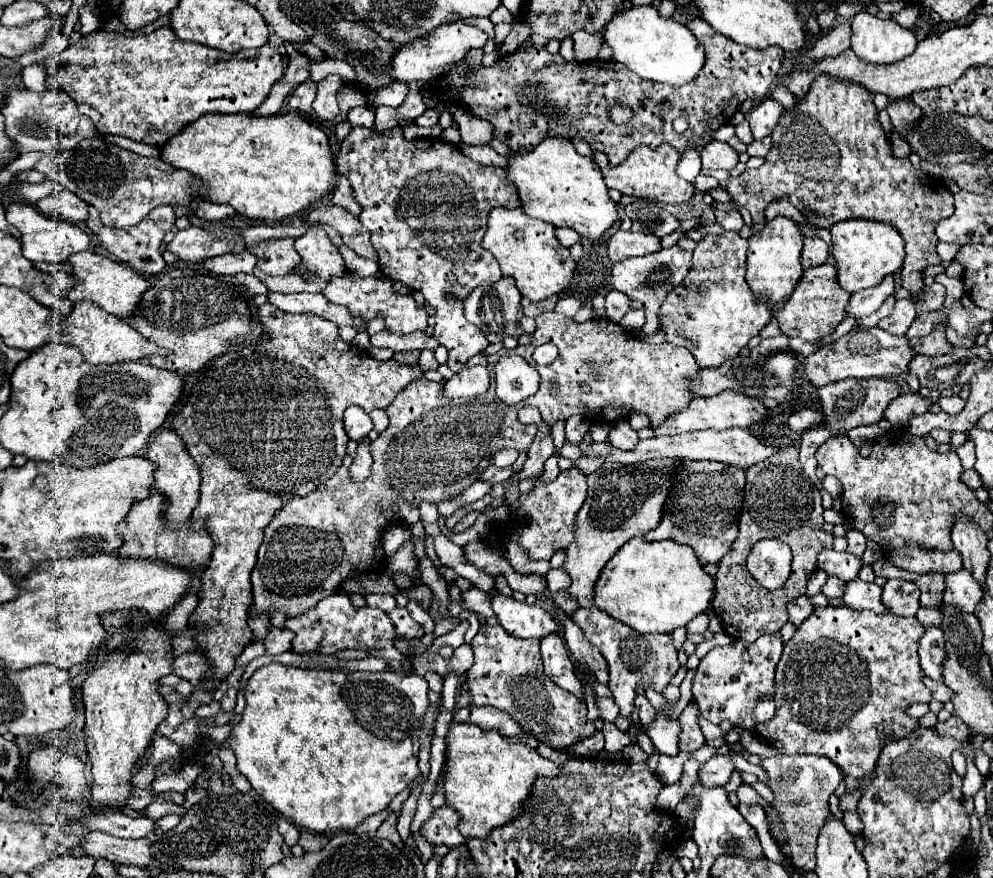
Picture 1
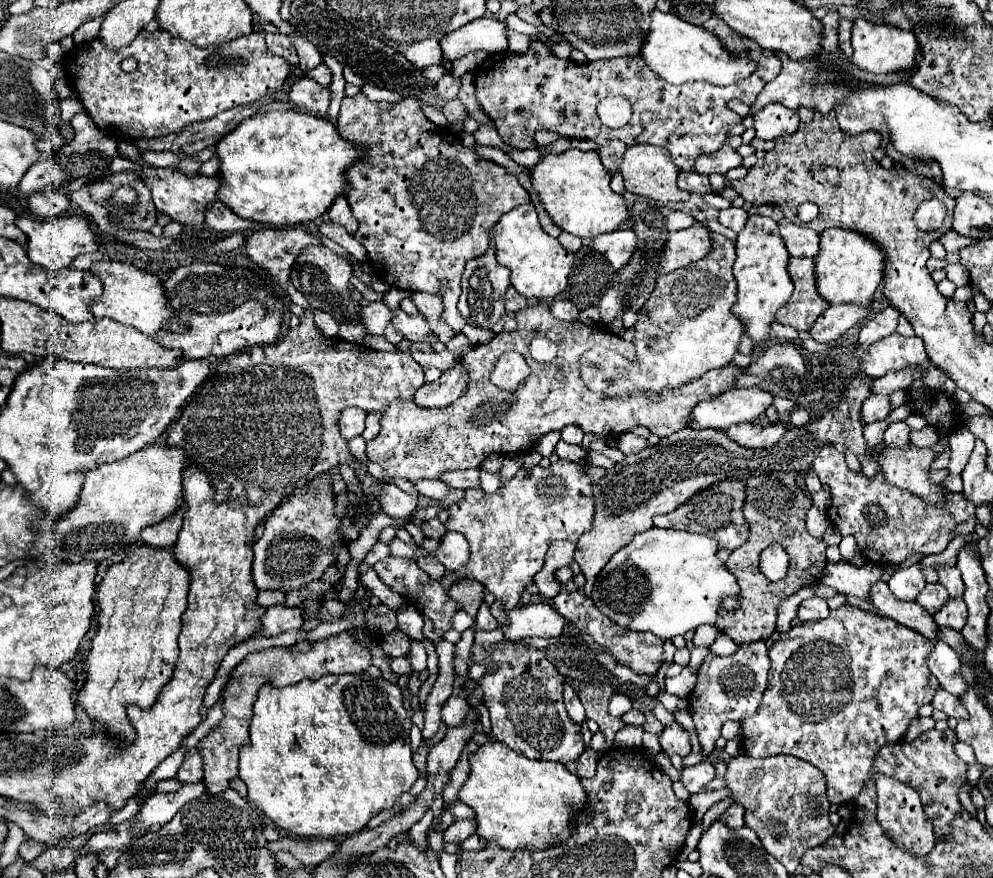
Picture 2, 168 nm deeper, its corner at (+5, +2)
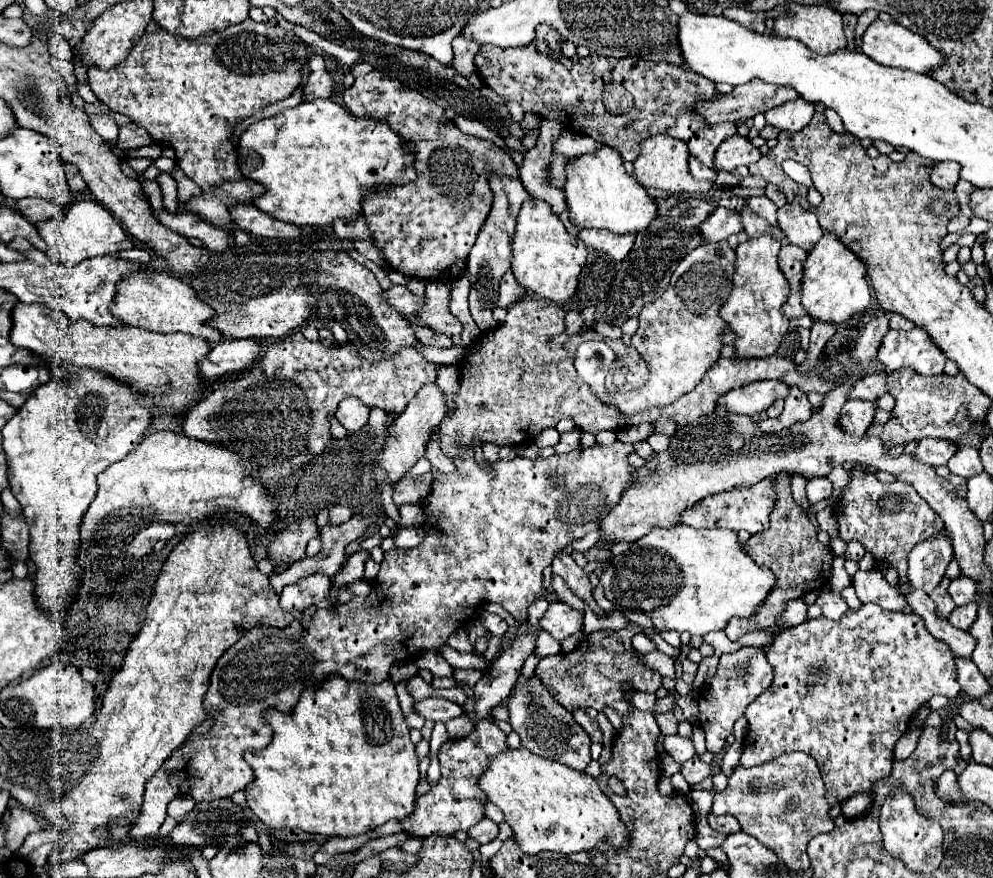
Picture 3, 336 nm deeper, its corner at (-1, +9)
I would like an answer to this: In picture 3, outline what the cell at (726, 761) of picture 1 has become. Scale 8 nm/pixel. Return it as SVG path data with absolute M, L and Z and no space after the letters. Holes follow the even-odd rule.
M692 757L688 759L686 763L682 763L682 769L680 773L686 777L686 781L690 785L698 785L700 781L704 781L708 775L712 775L712 767L704 761L700 761L698 757Z

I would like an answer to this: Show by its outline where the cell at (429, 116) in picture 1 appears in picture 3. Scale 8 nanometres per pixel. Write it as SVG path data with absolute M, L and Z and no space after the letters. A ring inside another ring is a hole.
M458 35L454 41L452 41L452 47L454 47L454 59L452 59L452 69L462 75L462 77L470 77L476 73L476 65L474 65L474 57L478 55L478 49L480 45L476 41L470 41L470 39L464 39L462 35Z

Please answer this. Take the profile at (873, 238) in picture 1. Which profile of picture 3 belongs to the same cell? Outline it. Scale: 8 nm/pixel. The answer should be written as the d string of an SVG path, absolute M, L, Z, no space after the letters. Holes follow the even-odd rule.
M824 233L824 237L810 251L804 265L802 279L802 307L808 311L812 319L842 323L852 315L862 313L872 301L870 283L866 279L864 261L858 259L836 235Z

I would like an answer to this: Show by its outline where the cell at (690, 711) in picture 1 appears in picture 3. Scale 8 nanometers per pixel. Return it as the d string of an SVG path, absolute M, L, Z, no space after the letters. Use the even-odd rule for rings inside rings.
M680 735L664 737L664 747L666 747L666 753L670 753L678 763L684 763L690 757L696 755L692 739L686 739L686 737L680 737Z

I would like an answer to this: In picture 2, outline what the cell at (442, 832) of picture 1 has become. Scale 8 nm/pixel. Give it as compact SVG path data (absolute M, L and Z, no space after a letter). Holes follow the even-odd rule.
M458 820L444 832L444 840L460 844L474 832L476 832L476 820Z

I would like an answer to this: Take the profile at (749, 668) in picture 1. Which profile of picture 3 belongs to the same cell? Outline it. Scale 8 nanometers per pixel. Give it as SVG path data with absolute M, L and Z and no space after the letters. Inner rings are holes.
M744 647L730 655L720 655L716 675L702 687L698 705L700 705L700 723L706 733L706 747L710 753L720 753L726 745L726 737L732 733L732 727L738 717L744 715L746 707L760 697L772 683L772 667L766 659L764 649Z

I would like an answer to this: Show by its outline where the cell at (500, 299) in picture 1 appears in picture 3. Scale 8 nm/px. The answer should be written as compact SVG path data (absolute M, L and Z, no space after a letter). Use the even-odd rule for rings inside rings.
M490 175L490 189L494 191L494 203L492 211L478 233L478 239L468 255L468 275L470 275L470 313L476 321L476 325L482 331L494 329L496 321L492 319L492 311L498 307L498 285L502 281L502 275L512 269L510 259L512 259L512 249L510 249L510 235L514 233L516 227L516 217L526 199L530 195L522 187L520 179L508 179L508 177L494 177Z

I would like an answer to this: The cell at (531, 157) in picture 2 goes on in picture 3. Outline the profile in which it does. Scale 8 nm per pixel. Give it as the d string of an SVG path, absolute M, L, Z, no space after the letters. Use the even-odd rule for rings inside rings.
M562 131L560 137L554 141L554 153L556 155L564 155L564 157L578 157L578 155L584 155L584 153L590 153L590 151L596 151L600 149L602 143L594 141L592 137L582 137L582 135L574 135L570 131Z

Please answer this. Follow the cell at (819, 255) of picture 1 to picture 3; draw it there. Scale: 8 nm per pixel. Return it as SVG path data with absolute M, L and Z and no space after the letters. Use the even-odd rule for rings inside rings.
M786 203L778 209L778 225L788 237L788 243L798 245L804 251L810 251L824 235L824 229L818 225L816 215L794 203Z

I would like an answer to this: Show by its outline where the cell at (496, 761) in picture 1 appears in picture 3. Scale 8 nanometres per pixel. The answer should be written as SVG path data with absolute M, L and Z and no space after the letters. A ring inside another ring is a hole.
M506 749L494 755L488 769L480 775L478 787L486 793L490 803L500 807L520 849L528 855L540 851L566 855L590 851L608 837L620 847L626 837L626 827L622 825L616 807L600 791L594 777L538 757L528 749Z

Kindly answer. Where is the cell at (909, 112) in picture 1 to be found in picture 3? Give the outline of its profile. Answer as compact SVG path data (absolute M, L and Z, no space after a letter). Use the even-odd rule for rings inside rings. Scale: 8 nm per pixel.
M938 163L932 167L930 181L940 185L940 189L954 189L960 179L960 165L958 163Z

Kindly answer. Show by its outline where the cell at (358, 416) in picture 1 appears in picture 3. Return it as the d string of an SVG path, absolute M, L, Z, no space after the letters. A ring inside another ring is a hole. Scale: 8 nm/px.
M348 397L344 399L338 409L336 409L336 419L340 421L340 425L344 429L348 429L350 433L356 433L360 431L366 421L368 421L368 413L370 413L370 407L364 405L360 399L356 397Z

